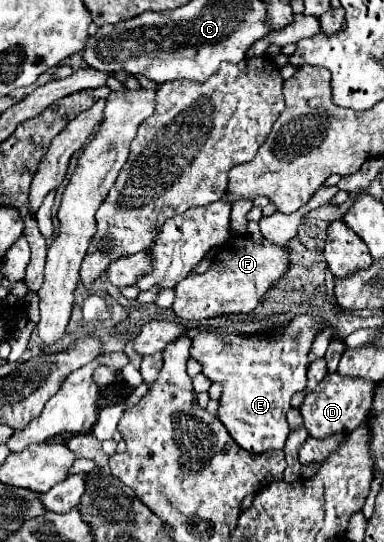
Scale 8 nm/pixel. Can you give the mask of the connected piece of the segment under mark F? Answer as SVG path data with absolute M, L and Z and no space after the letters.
M247 235L231 237L217 253L217 265L201 275L187 275L179 285L175 285L173 311L183 321L199 321L217 315L239 315L251 313L265 291L287 271L289 259L287 249L277 247L269 241L253 243Z

